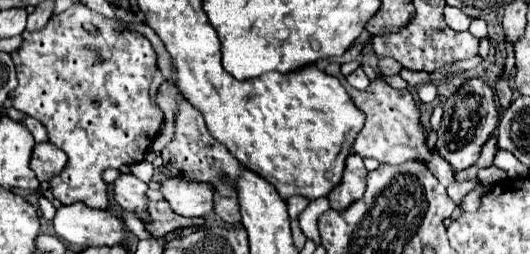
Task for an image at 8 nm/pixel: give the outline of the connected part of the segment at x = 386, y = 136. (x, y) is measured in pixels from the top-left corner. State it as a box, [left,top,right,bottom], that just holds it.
[324,61,454,185]

